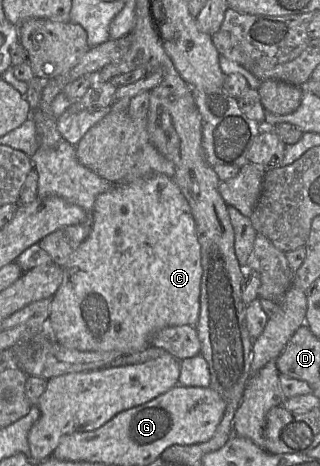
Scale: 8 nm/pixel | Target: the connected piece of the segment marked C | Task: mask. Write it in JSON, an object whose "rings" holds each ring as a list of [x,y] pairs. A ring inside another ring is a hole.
{"rings":[[[155,174],[128,183],[114,183],[110,190],[99,194],[95,200],[92,216],[92,230],[89,236],[72,253],[63,267],[64,277],[52,297],[48,328],[50,337],[63,347],[80,351],[112,351],[123,354],[140,352],[151,346],[151,337],[165,327],[190,325],[195,327],[199,320],[200,292],[203,268],[201,246],[197,237],[196,224],[191,208],[179,186],[165,174]]]}

